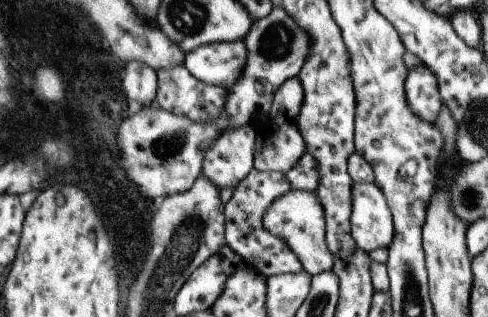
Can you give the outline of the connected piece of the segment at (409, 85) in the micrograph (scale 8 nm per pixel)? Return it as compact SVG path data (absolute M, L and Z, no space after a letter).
M420 62L420 65L407 70L403 87L408 106L418 115L418 119L433 123L441 104L434 73Z

